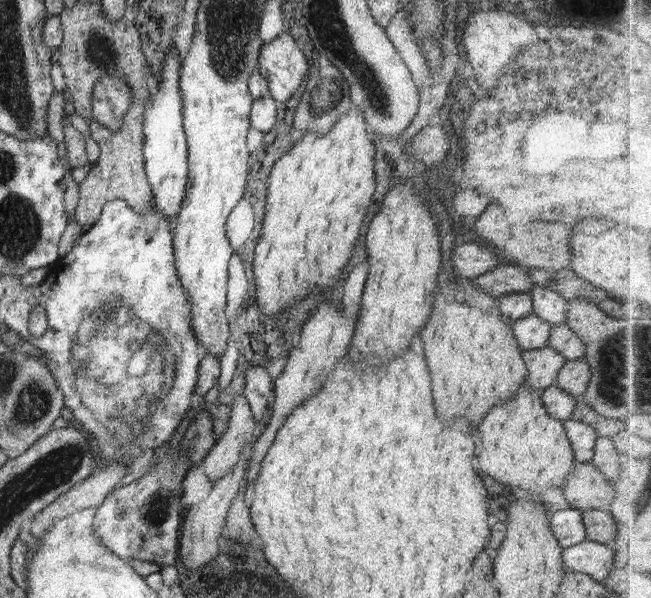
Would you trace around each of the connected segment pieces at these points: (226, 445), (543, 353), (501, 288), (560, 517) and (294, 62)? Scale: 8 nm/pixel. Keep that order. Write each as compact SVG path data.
M236 396L224 435L213 444L203 460L204 473L210 481L216 482L224 477L240 461L241 452L250 441L257 423L246 397Z
M549 346L541 349L522 350L521 353L528 368L525 380L532 389L544 390L550 387L567 361L564 356Z
M515 264L510 266L497 265L490 272L478 276L472 281L480 289L495 297L518 292L529 293L535 287L530 273Z
M577 509L558 510L549 518L550 529L563 549L570 548L586 540L582 512Z
M289 33L261 45L257 70L266 77L272 99L284 102L297 92L309 73L306 62L306 56Z

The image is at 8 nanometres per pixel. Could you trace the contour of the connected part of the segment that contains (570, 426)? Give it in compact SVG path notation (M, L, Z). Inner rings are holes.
M578 420L563 421L566 436L570 440L577 463L591 463L594 457L594 446L598 436L588 425Z

